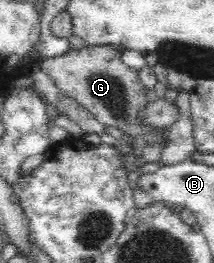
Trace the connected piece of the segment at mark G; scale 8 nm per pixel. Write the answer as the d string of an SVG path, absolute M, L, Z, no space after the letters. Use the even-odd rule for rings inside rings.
M85 44L80 49L69 49L63 55L40 59L39 66L43 72L51 77L57 87L88 109L102 125L110 125L110 127L118 129L120 133L124 133L124 135L134 141L136 139L153 140L162 149L167 146L167 129L152 125L144 118L144 109L149 105L146 98L148 88L142 84L138 70L132 69L124 63L121 48L107 45L89 46Z

